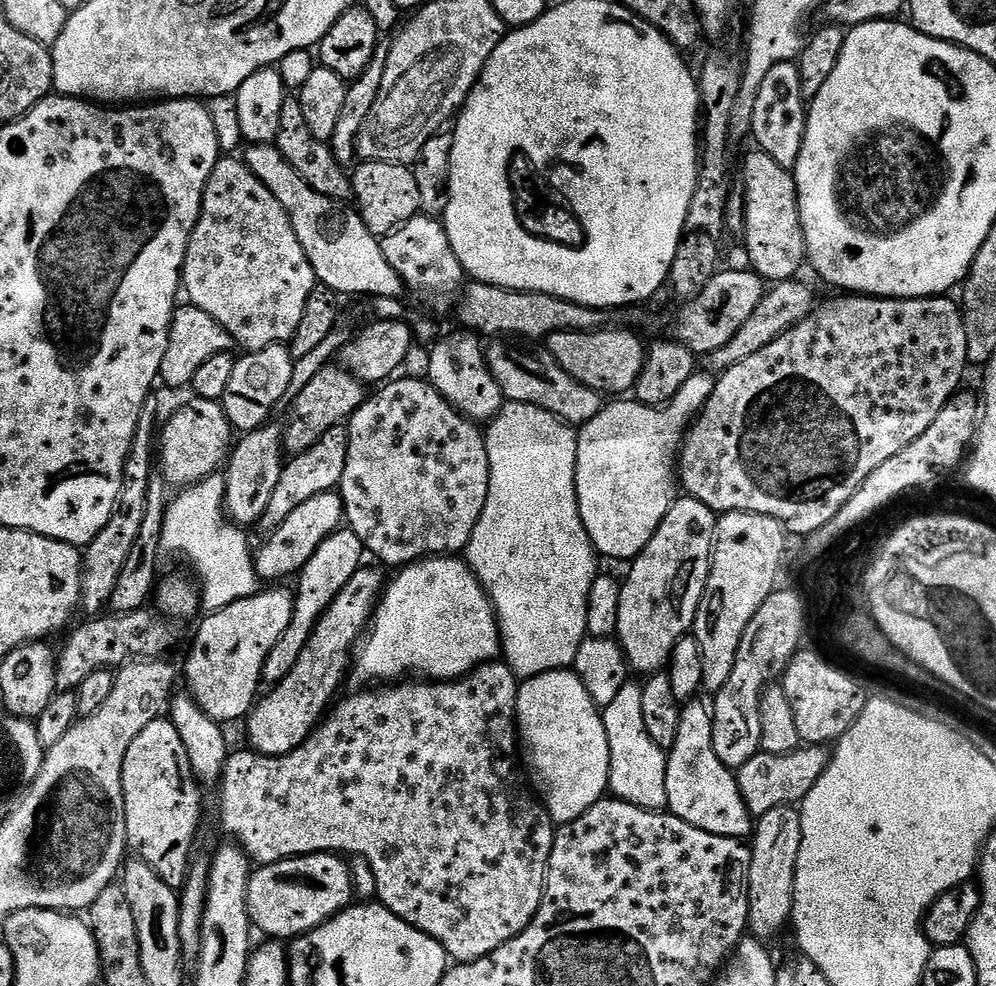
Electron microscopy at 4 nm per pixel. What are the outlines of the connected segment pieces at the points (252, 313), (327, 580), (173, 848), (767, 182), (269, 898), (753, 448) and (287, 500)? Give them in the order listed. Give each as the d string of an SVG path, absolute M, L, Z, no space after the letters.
M224 158L217 164L216 169L210 174L210 182L204 191L204 205L200 208L200 218L196 223L196 229L192 231L192 237L186 250L184 259L184 274L182 277L182 288L190 299L191 307L198 310L206 310L218 326L222 326L237 345L240 344L248 352L257 352L263 348L269 348L275 344L287 345L292 339L294 330L298 330L298 322L302 322L302 313L306 310L306 302L310 294L318 287L318 281L310 262L306 258L306 250L302 250L302 242L298 242L298 234L294 234L294 226L278 198L261 182L255 174L248 169L248 165L240 158Z
M339 528L329 535L314 557L310 558L303 570L298 574L295 591L295 610L291 618L291 624L281 639L274 644L274 649L266 658L263 666L263 681L270 686L279 684L282 678L290 674L294 663L298 662L298 656L305 649L306 642L316 626L317 621L323 616L326 609L332 604L350 578L363 567L365 555L364 544L349 528Z
M161 718L150 722L150 726L146 726L146 730L142 730L142 734L134 738L134 742L130 742L130 750L126 750L126 762L122 766L128 848L136 851L133 853L147 864L158 866L160 877L164 879L166 886L177 890L184 887L184 880L188 877L188 870L184 865L189 863L188 851L200 828L200 796L196 793L196 788L198 789L198 781L192 773L186 746L182 746L182 738L171 719Z
M752 150L752 153L744 160L742 207L744 210L742 239L744 239L745 246L748 247L748 260L752 263L749 264L751 271L765 282L779 282L799 277L801 275L800 267L805 267L806 264L806 253L804 251L804 231L800 225L800 206L795 175L789 169L778 166L778 162L774 162L774 158L770 158L770 154Z
M315 852L309 856L295 856L282 862L274 862L257 867L248 879L246 902L251 927L257 933L265 932L265 937L276 942L288 942L298 936L305 936L334 918L353 903L352 872L348 869L349 861L343 855L330 852Z
M840 294L837 300L828 300L819 305L816 311L808 315L807 320L795 324L786 334L782 334L770 346L750 354L742 362L730 366L725 372L719 373L714 390L701 410L700 415L688 429L684 443L680 445L678 457L678 480L691 499L702 502L711 512L723 514L726 512L749 512L750 514L766 514L783 524L789 533L800 538L807 538L812 532L817 532L898 450L906 450L914 438L922 438L926 429L932 425L934 418L942 414L942 406L950 402L957 392L961 391L964 380L964 368L969 367L966 346L966 326L961 305L956 304L947 295L927 296L913 300L881 300L878 296L861 296L859 294Z
M339 424L326 430L326 434L322 434L322 438L314 446L310 446L310 450L289 459L282 470L282 478L278 478L278 487L270 498L270 506L266 506L266 514L262 514L259 527L265 528L265 533L270 534L275 528L282 526L282 522L286 522L286 518L290 518L290 514L294 514L294 510L302 506L302 502L310 502L310 498L318 494L339 489L342 470L346 470L347 453L348 429L344 424Z

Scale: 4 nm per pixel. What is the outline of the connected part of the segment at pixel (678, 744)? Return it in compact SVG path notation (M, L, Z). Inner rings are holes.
M700 698L689 700L681 707L678 738L674 738L674 746L667 749L667 811L682 818L682 822L690 822L690 826L701 826L706 822L714 834L744 840L754 831L754 817L742 798L736 772L722 766L718 754L714 754L712 709L702 701Z

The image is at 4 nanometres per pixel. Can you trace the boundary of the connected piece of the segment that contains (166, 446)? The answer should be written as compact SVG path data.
M193 399L186 408L180 409L166 424L163 425L160 434L160 455L162 454L161 475L165 483L171 487L185 488L197 484L198 481L205 480L208 476L215 475L227 461L234 442L234 429L228 415L224 412L224 407L219 401Z

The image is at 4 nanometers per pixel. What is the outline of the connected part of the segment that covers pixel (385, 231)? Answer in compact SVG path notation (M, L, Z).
M366 160L355 165L354 204L364 224L378 238L389 236L420 212L420 191L411 167L381 160Z

